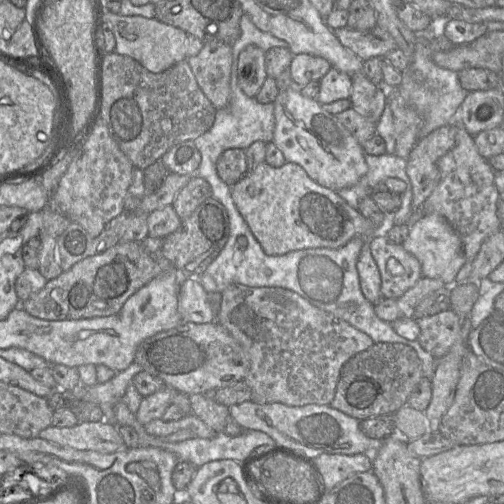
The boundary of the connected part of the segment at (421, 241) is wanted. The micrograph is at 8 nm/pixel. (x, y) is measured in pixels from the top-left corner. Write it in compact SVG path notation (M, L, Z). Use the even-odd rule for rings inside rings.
M439 214L424 215L415 222L409 228L408 237L401 246L418 259L422 277L441 279L446 286L452 286L455 283L456 276L466 261L459 235Z

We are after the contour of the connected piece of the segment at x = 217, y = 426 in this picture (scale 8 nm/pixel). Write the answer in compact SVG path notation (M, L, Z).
M190 394L192 414L199 417L207 426L217 433L238 436L244 428L231 416L229 407L209 398L206 394Z

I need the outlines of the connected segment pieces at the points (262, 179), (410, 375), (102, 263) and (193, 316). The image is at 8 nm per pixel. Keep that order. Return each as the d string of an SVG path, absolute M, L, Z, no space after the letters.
M265 161L260 163L254 171L246 173L231 187L231 196L264 253L270 256L309 248L335 249L344 246L353 238L360 237L368 241L377 235L378 226L365 218L357 209L349 206L336 191L314 182L296 163L286 162L278 168L268 165Z
M374 343L343 365L335 396L329 405L359 421L395 414L407 404L409 395L423 377L422 361L413 348L400 343Z
M119 242L49 280L38 293L20 301L20 306L31 316L48 321L111 316L121 310L130 296L160 276L167 267L173 266L163 257L156 258L146 253L140 242Z
M182 278L178 311L183 322L203 324L217 321L217 316L208 300L208 293L196 278Z

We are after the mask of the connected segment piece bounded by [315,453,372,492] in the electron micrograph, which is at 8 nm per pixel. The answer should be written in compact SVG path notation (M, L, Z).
M322 453L315 458L326 492L353 474L372 470L372 455Z

